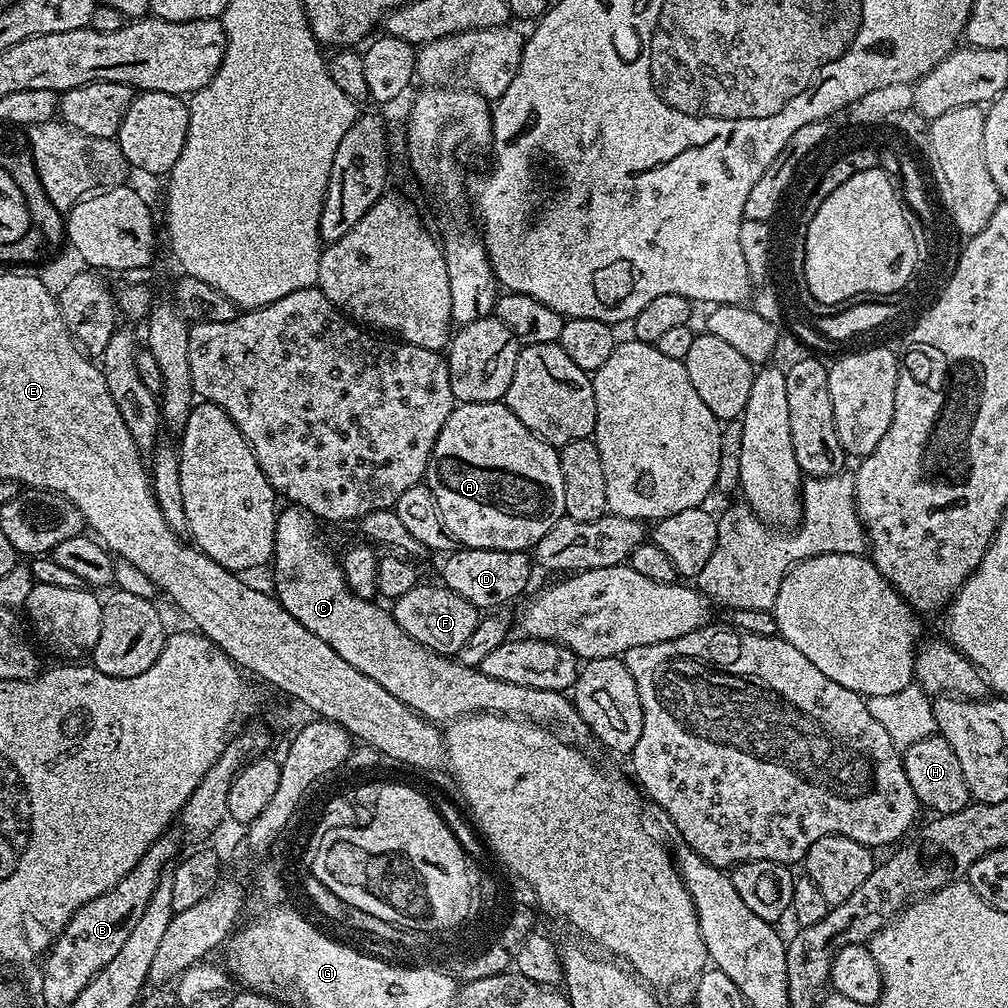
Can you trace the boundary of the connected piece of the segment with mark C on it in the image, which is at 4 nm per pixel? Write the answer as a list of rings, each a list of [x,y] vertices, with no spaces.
[[[294,503],[284,507],[279,509],[276,518],[276,551],[270,564],[272,580],[276,583],[274,595],[285,610],[294,614],[294,618],[298,618],[298,622],[302,622],[302,626],[310,630],[310,634],[318,634],[318,638],[322,638],[322,642],[326,642],[326,646],[330,646],[334,654],[346,658],[346,662],[350,662],[354,670],[362,670],[366,678],[374,678],[374,682],[378,682],[382,690],[394,694],[398,702],[419,712],[425,720],[431,720],[440,726],[477,712],[495,712],[498,716],[510,716],[526,720],[530,724],[546,726],[559,740],[581,750],[589,747],[587,744],[588,740],[593,739],[592,731],[565,693],[538,690],[530,686],[514,686],[514,682],[490,678],[479,668],[467,668],[460,664],[459,659],[439,656],[426,646],[414,642],[414,638],[410,638],[410,634],[406,634],[406,630],[398,626],[387,607],[379,608],[379,603],[358,598],[358,594],[349,586],[348,577],[344,575],[344,569],[338,563],[337,557],[335,560],[331,550],[324,545],[324,540],[320,537],[321,525],[316,516],[310,514],[310,510],[300,508]]]

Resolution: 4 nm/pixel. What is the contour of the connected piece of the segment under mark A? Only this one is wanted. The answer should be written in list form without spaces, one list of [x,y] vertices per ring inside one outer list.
[[[493,402],[490,404],[457,403],[453,407],[450,418],[446,418],[446,426],[442,426],[442,430],[434,442],[432,456],[428,459],[426,483],[432,492],[432,497],[436,500],[445,530],[452,535],[452,539],[457,545],[465,548],[528,552],[535,549],[536,543],[544,537],[546,530],[550,530],[550,526],[554,526],[554,522],[565,519],[566,490],[562,482],[562,466],[560,465],[559,451],[553,445],[547,444],[541,436],[535,436],[530,429],[522,426],[522,422],[518,422],[516,415],[503,402]]]

